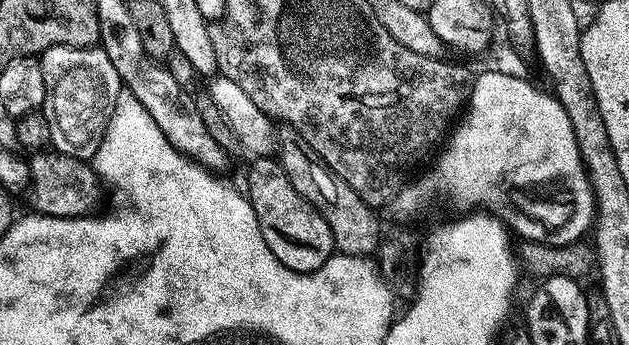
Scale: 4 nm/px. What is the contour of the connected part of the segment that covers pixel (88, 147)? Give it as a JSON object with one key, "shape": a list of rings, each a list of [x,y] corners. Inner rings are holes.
{"shape":[[[90,47],[90,61],[92,63],[76,63],[66,65],[62,71],[54,71],[52,67],[54,55],[39,54],[38,67],[44,73],[42,82],[42,102],[44,101],[44,115],[53,128],[47,132],[47,140],[70,141],[70,143],[50,143],[57,153],[65,153],[71,157],[91,159],[98,151],[112,114],[114,103],[122,92],[122,82],[118,71],[114,71],[114,63],[106,55],[106,51],[98,47]]]}

